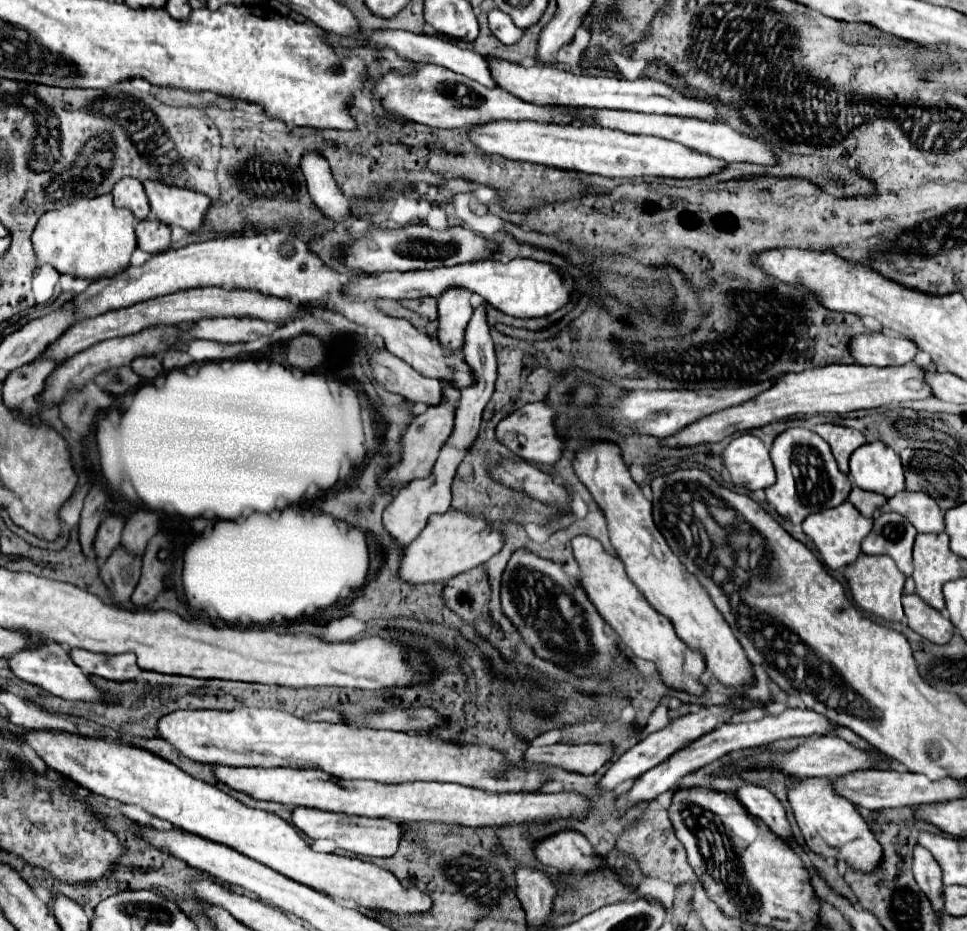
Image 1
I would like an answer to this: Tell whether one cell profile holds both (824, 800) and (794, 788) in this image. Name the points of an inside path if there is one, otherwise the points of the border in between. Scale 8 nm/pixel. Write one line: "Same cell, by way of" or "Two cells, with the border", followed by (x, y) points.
Same cell, by way of (809, 787)

